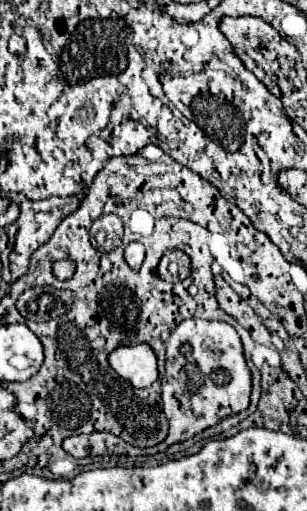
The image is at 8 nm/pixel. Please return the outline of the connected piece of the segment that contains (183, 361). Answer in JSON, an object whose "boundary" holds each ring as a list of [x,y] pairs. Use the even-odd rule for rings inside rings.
{"boundary":[[[186,319],[166,341],[166,373],[162,377],[164,407],[202,407],[202,431],[250,405],[252,375],[236,329],[222,321]]]}

